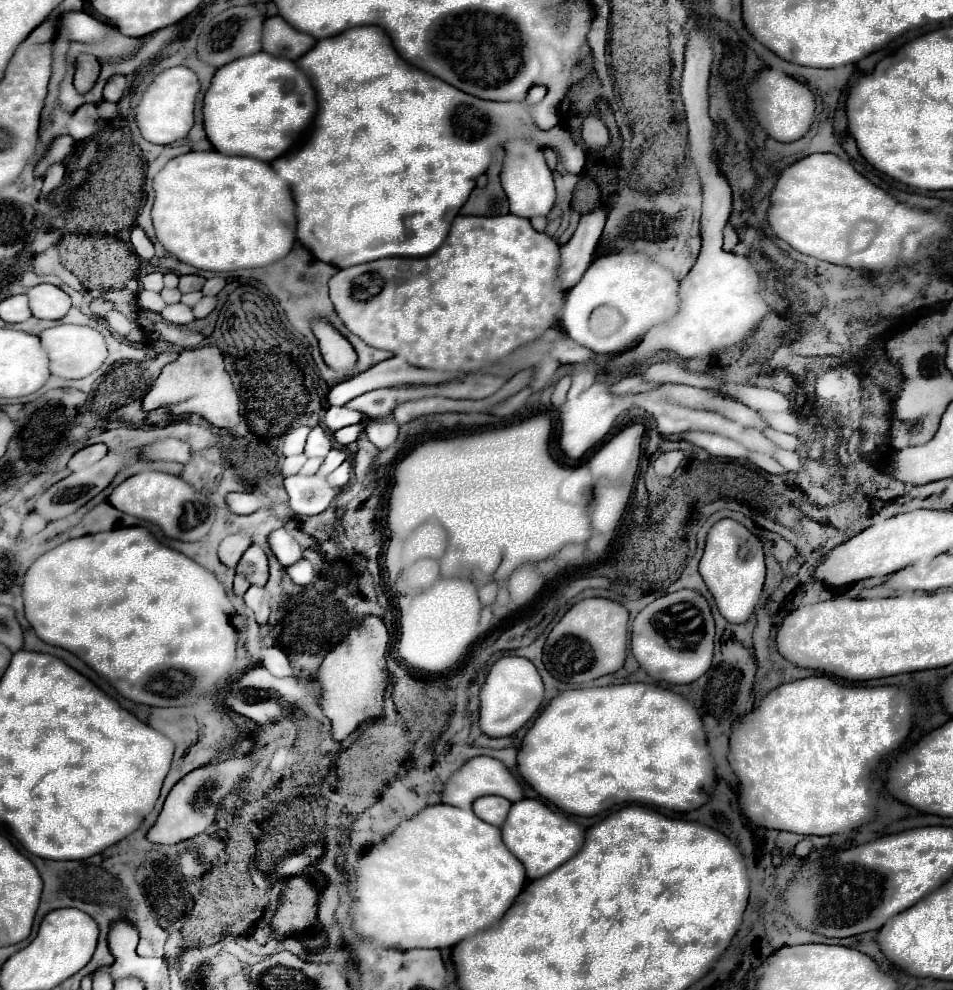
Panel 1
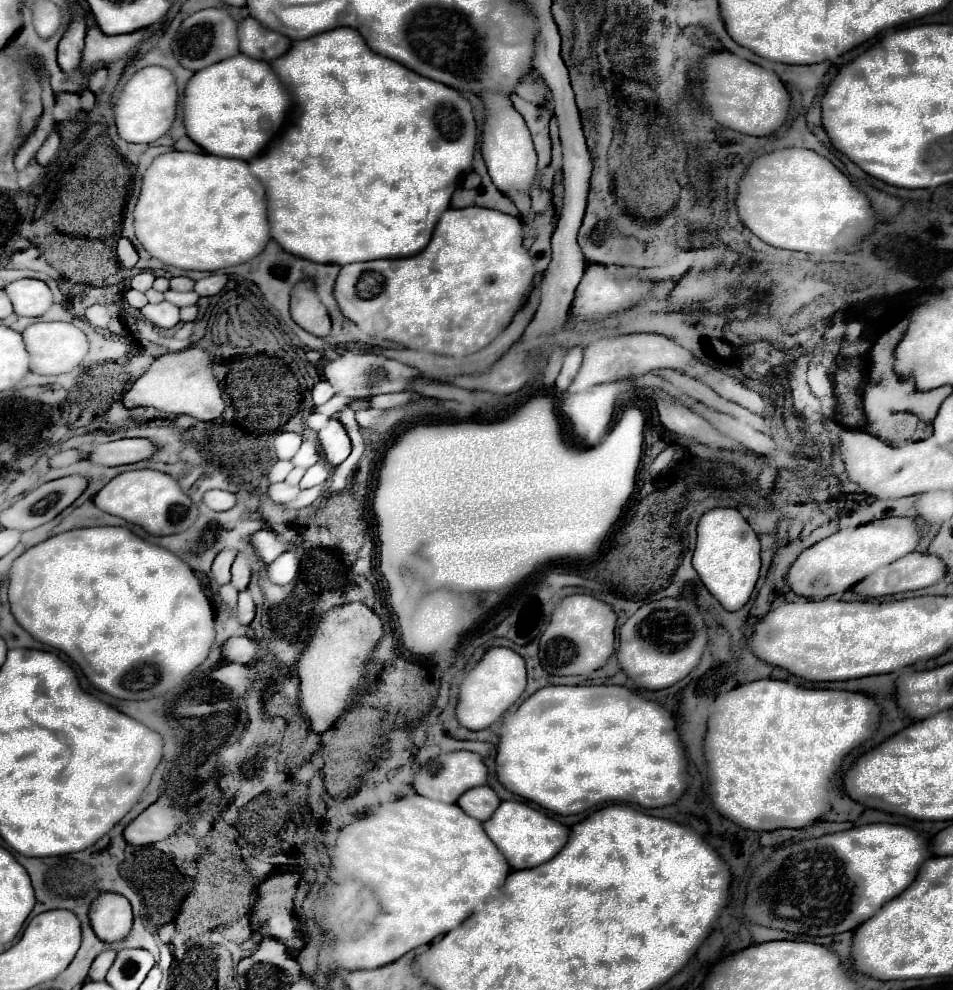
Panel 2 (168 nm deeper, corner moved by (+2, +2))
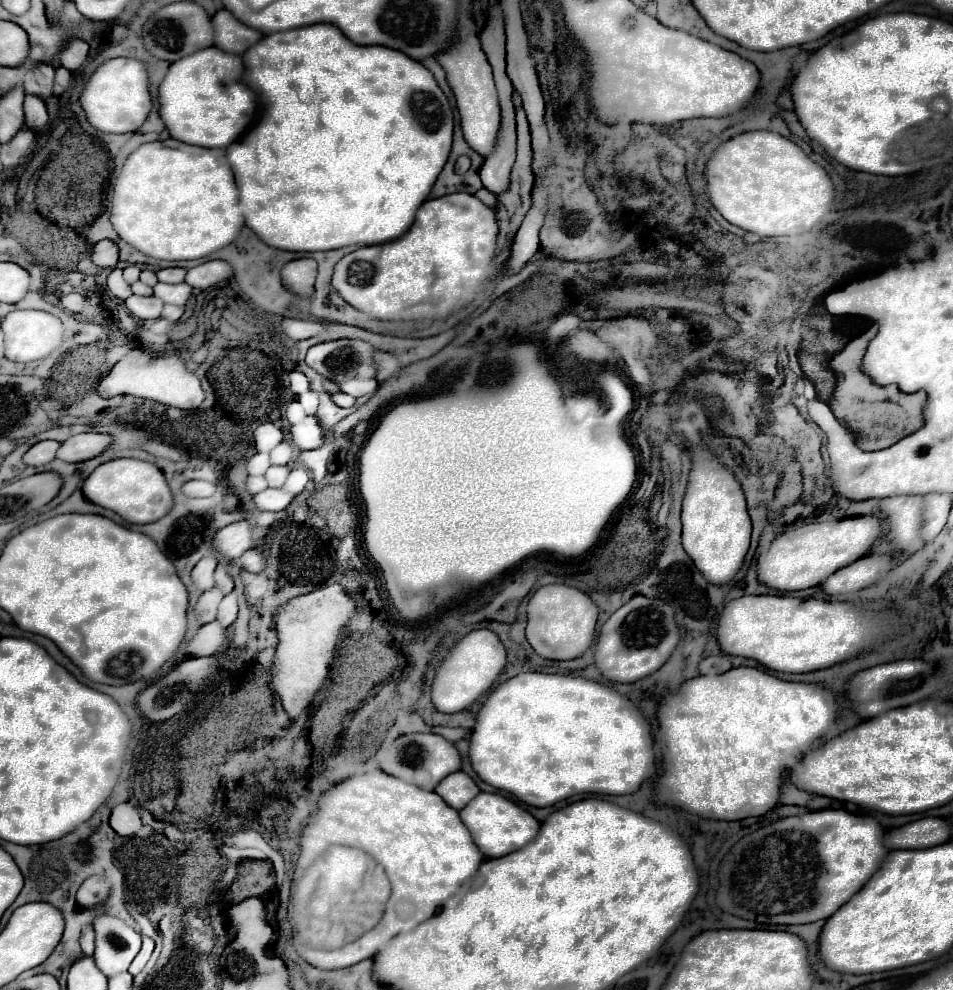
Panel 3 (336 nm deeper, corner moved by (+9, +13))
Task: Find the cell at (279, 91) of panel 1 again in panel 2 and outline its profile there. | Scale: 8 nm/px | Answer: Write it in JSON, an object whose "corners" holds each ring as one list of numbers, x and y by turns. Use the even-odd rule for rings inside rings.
{"corners":[[238,53,232,59,196,71,186,83,182,105,186,135,196,145,206,153,248,161,258,155,282,127,292,103,288,91,266,61]]}

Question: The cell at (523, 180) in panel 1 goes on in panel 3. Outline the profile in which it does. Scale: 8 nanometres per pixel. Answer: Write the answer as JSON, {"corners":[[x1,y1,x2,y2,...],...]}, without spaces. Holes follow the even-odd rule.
{"corners":[[465,36,465,40,461,40,461,44,457,44,457,48,453,48,453,52,445,52,445,56,441,56,441,60,437,60,439,64,443,64,445,72,447,72,447,80,455,92,457,98,457,108,461,114,461,128,463,128,463,136,467,140,467,144,483,158,487,158,499,138,499,130,501,130,501,106,499,106,499,94,493,82,493,72,491,72,491,64,487,62,487,56,481,50,479,38,477,36]]}

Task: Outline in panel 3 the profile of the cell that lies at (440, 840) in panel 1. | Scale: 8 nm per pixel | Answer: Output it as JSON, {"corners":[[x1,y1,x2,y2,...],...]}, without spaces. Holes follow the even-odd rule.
{"corners":[[385,772,351,776,321,796,319,810,313,814,301,836,299,868,311,866,329,846,337,844,363,850,377,860,391,882,391,898,385,904,379,924,355,942,337,950,297,948,309,964,323,970,347,968,365,958,373,958,381,944,389,942,397,932,429,920,483,864,483,854,473,842,469,828,461,822,457,810,447,806,437,792,421,790]]}

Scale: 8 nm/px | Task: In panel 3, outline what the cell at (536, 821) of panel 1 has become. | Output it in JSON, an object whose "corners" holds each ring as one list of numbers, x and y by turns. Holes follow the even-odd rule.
{"corners":[[481,792,459,814,461,814,463,824,469,828,475,844,485,854,485,858,507,856,509,852,517,852,525,844,533,842,539,834,539,828,541,828,541,822,537,818,533,818,525,808,517,806,515,802,511,802,509,798,505,798,501,794]]}

